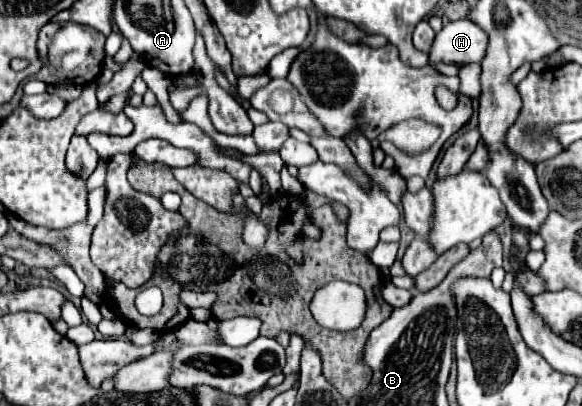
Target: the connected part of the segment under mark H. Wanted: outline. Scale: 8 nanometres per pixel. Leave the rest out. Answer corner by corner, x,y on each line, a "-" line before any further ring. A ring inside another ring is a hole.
462,18
462,20
446,24
436,34
434,48
430,50
430,60
432,62
444,62
444,64
458,64
458,66
462,66
462,64
482,62
484,56
486,56
486,50
488,50
488,34
478,24
474,24
472,20

